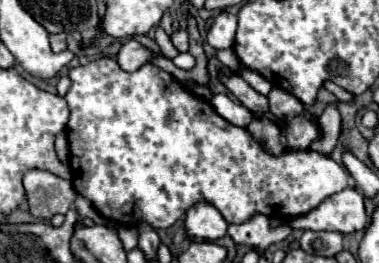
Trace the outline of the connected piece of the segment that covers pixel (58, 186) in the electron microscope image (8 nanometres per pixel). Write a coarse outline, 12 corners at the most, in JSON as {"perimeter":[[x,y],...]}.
{"perimeter":[[40,169],[24,175],[30,213],[66,213],[78,197],[70,181]]}

